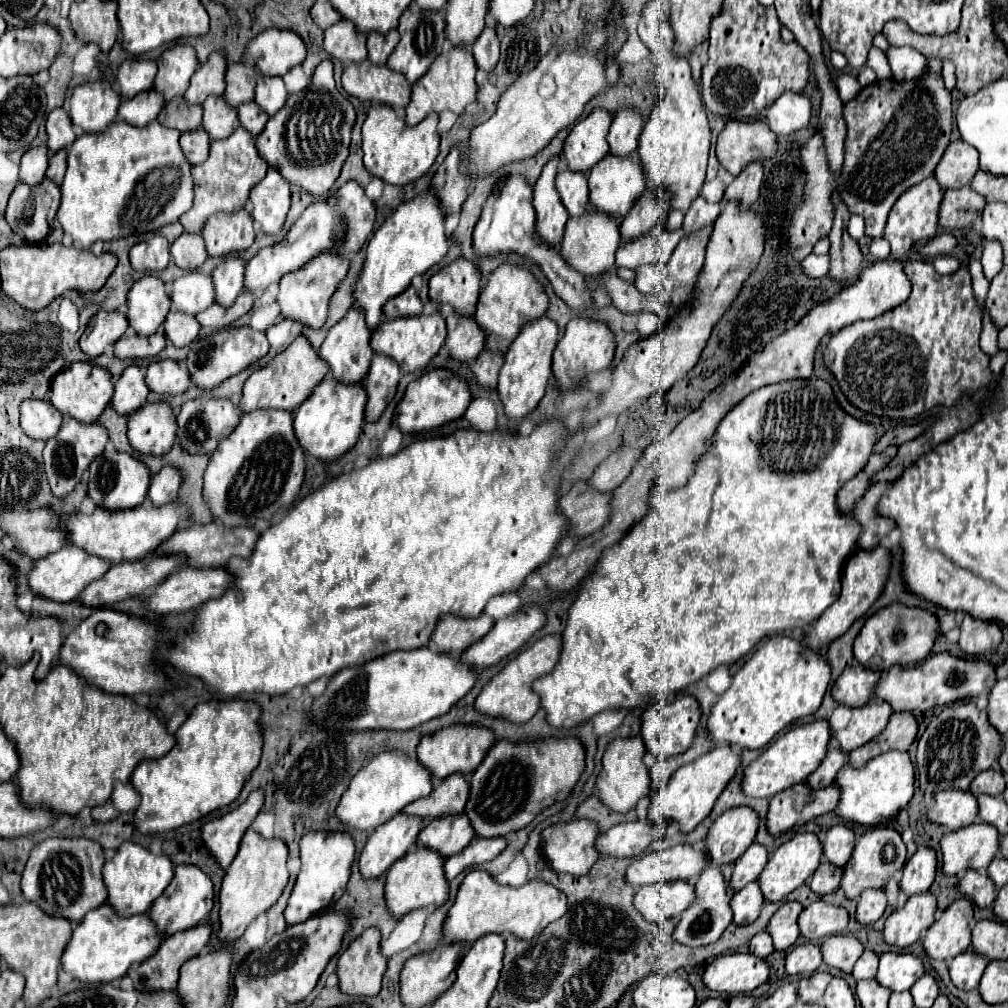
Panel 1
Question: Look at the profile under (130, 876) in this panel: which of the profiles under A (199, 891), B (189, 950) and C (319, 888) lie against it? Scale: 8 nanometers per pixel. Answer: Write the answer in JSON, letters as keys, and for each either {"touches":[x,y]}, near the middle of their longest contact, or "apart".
{"A":{"touches":[164,889]},"B":"apart","C":"apart"}

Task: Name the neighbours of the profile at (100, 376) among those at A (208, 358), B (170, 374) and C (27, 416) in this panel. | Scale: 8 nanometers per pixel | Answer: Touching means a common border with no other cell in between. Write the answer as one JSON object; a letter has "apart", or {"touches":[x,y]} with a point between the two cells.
{"A":"apart","B":"apart","C":{"touches":[55,406]}}

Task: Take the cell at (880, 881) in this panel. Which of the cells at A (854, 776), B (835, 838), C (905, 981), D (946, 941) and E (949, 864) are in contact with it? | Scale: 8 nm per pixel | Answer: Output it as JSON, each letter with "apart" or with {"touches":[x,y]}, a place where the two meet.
{"A":{"touches":[879,825]},"B":{"touches":[851,853]},"C":"apart","D":"apart","E":"apart"}

